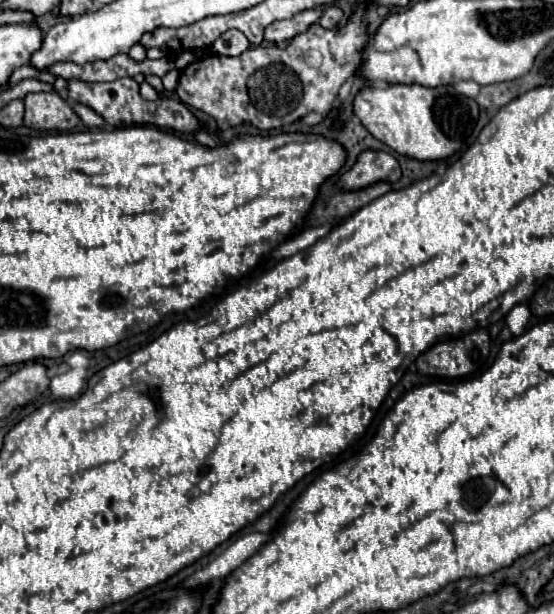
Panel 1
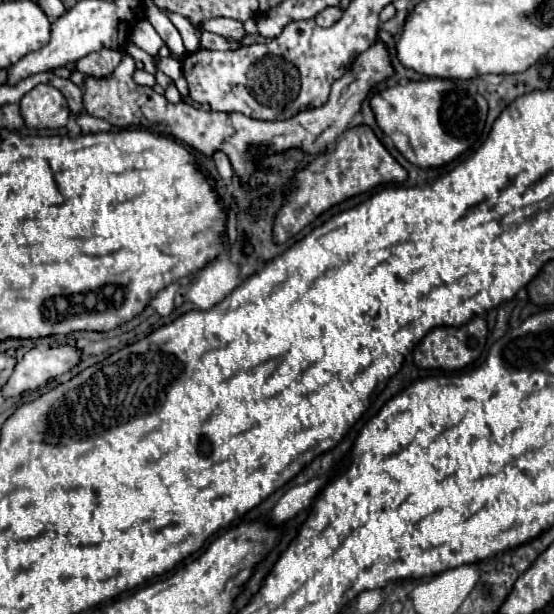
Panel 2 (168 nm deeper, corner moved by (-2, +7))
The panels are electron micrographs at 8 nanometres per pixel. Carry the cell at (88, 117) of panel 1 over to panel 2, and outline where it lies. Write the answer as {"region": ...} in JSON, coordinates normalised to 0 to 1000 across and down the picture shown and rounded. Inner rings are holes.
{"region":[[[146,184],[139,191],[139,204],[146,207],[146,217],[157,220],[157,217],[193,217],[200,213],[200,204],[190,197],[190,194],[175,194],[175,191],[164,191],[161,184]]]}

